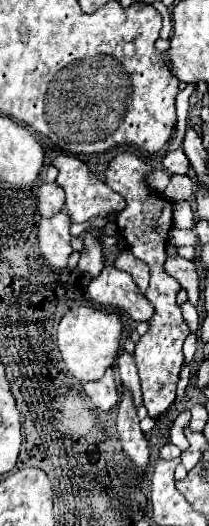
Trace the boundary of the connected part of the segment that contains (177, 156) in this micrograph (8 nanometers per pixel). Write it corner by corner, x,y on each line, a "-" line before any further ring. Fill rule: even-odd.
181,147
165,155
165,171
167,171
169,175
189,173
189,169
191,169
191,165
189,165
189,161
187,161
187,155
183,153
183,149
181,149

